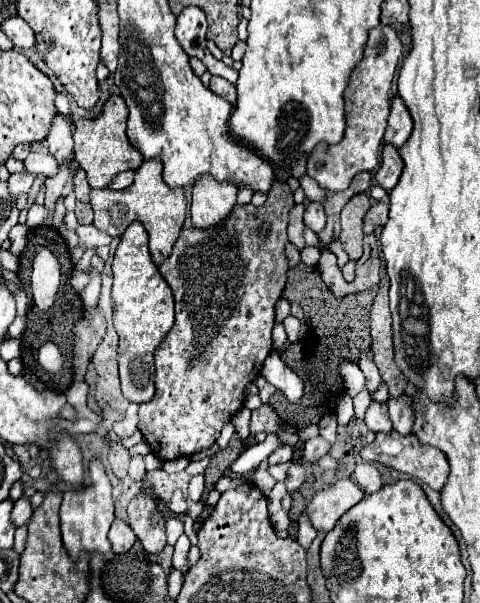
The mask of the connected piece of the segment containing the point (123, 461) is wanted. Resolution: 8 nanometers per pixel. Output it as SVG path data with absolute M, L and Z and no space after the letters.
M109 441L109 465L111 465L111 471L115 473L117 479L123 479L127 475L127 467L129 467L129 453L127 449L123 447L121 441Z

